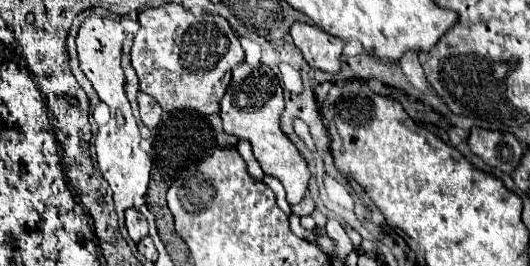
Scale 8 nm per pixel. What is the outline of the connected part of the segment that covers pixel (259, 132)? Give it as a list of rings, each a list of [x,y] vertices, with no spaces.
[[[264,63],[238,65],[232,71],[232,83],[226,95],[222,97],[220,107],[222,107],[220,117],[222,117],[224,131],[230,135],[236,135],[238,139],[248,139],[252,143],[254,157],[260,161],[264,173],[276,177],[284,185],[286,201],[290,205],[300,203],[308,189],[310,169],[304,155],[280,129],[280,115],[284,111],[284,91],[274,71]]]

